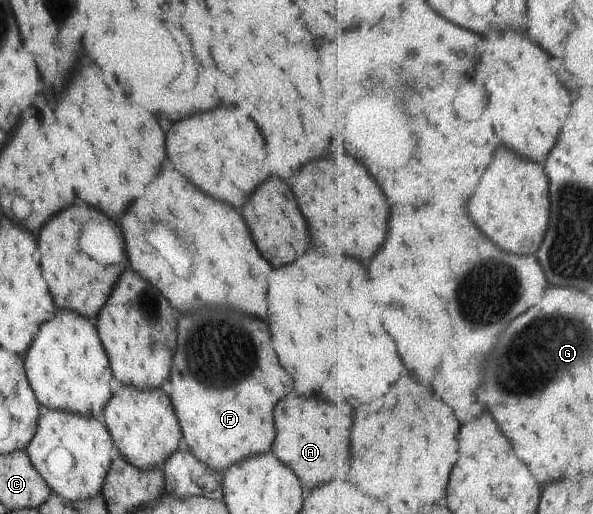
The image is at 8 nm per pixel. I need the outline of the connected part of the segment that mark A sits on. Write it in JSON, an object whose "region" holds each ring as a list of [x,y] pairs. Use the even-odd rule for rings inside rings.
{"region":[[[284,399],[282,407],[274,407],[276,437],[272,455],[288,465],[302,483],[304,495],[316,485],[330,479],[346,479],[350,473],[350,429],[354,409],[348,403],[324,403],[314,399]]]}

